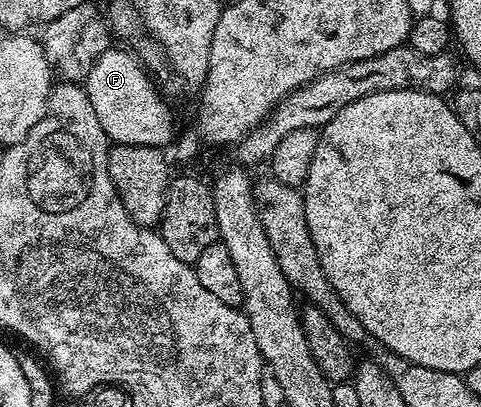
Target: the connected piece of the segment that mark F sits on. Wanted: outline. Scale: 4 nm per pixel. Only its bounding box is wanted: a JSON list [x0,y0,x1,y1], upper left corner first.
[85,47,174,147]

